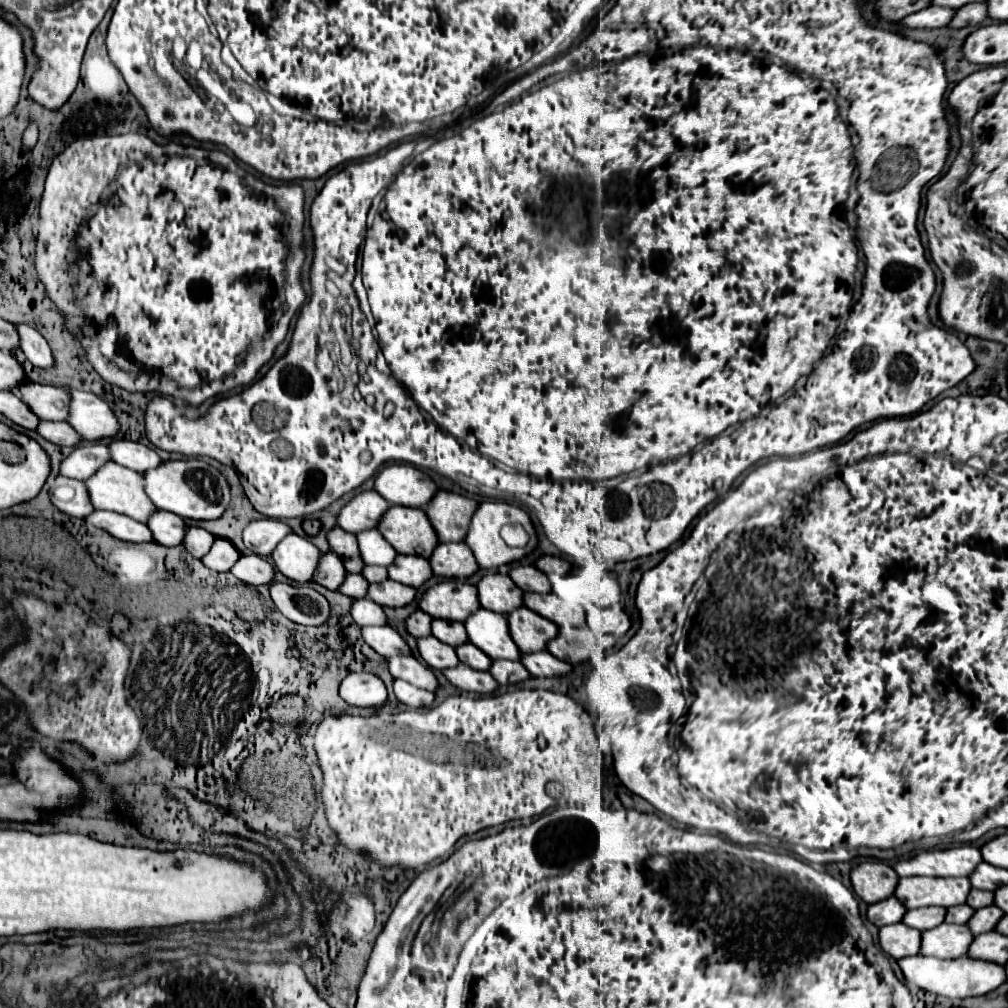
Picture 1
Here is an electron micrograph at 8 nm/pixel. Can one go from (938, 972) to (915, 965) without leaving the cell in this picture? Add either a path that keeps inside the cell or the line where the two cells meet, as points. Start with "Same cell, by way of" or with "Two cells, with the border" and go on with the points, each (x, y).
Same cell, by way of (927, 972)

